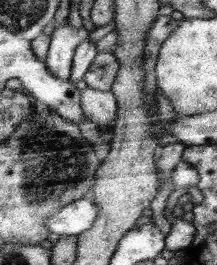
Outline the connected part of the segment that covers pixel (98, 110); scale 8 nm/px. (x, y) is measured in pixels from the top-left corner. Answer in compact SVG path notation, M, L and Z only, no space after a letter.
M87 87L82 92L82 109L88 120L103 128L117 119L117 99L111 91Z

